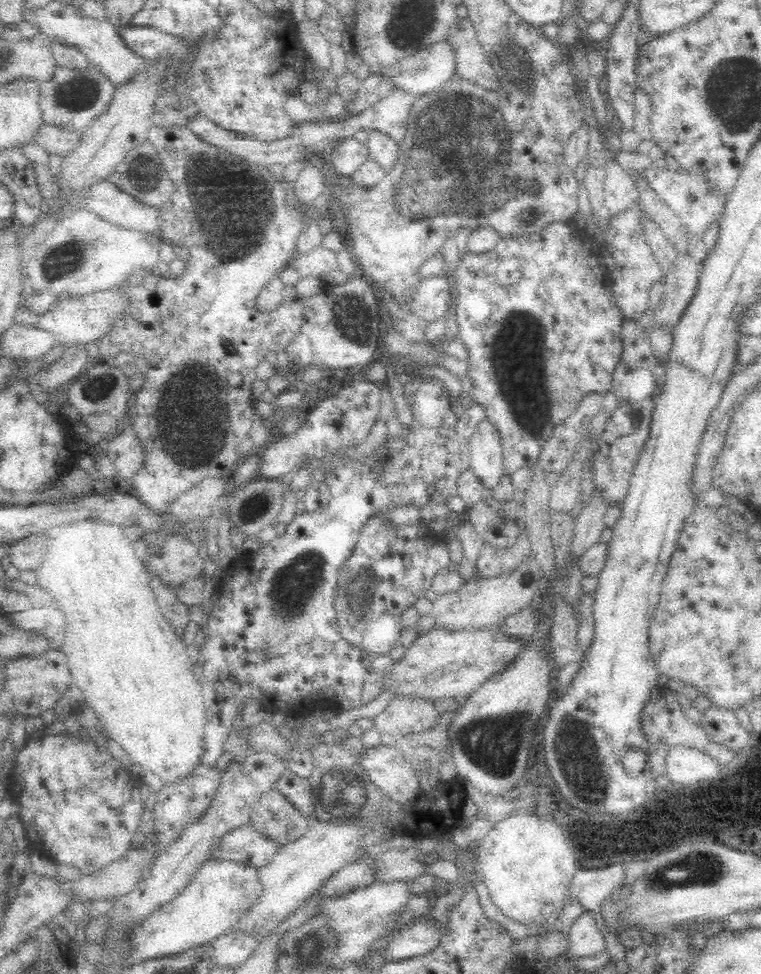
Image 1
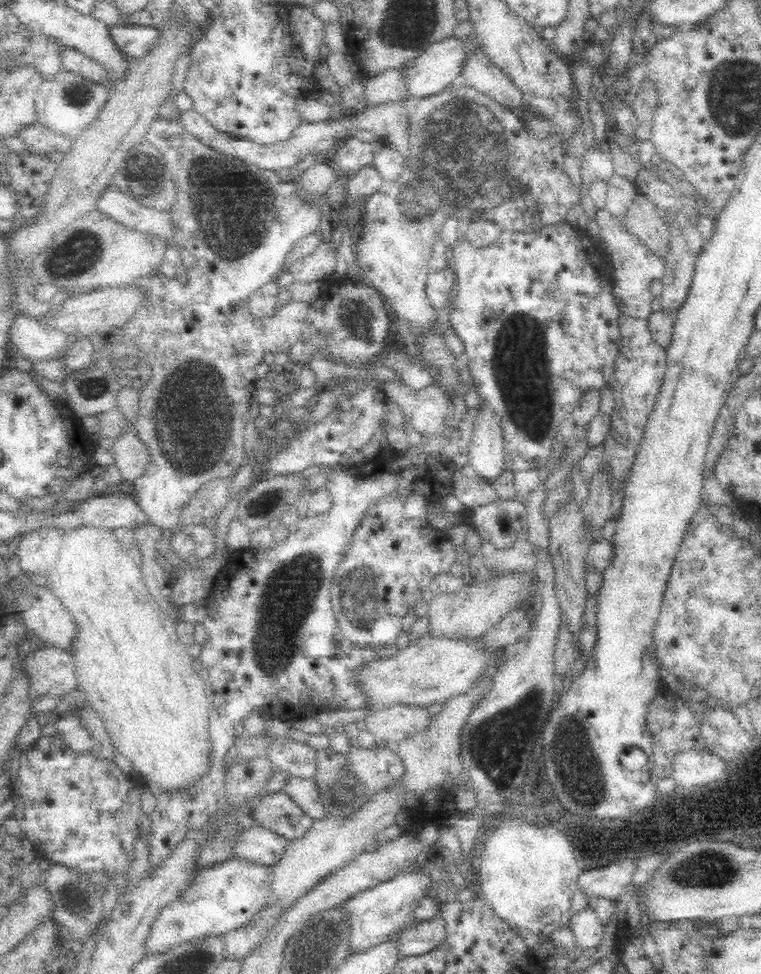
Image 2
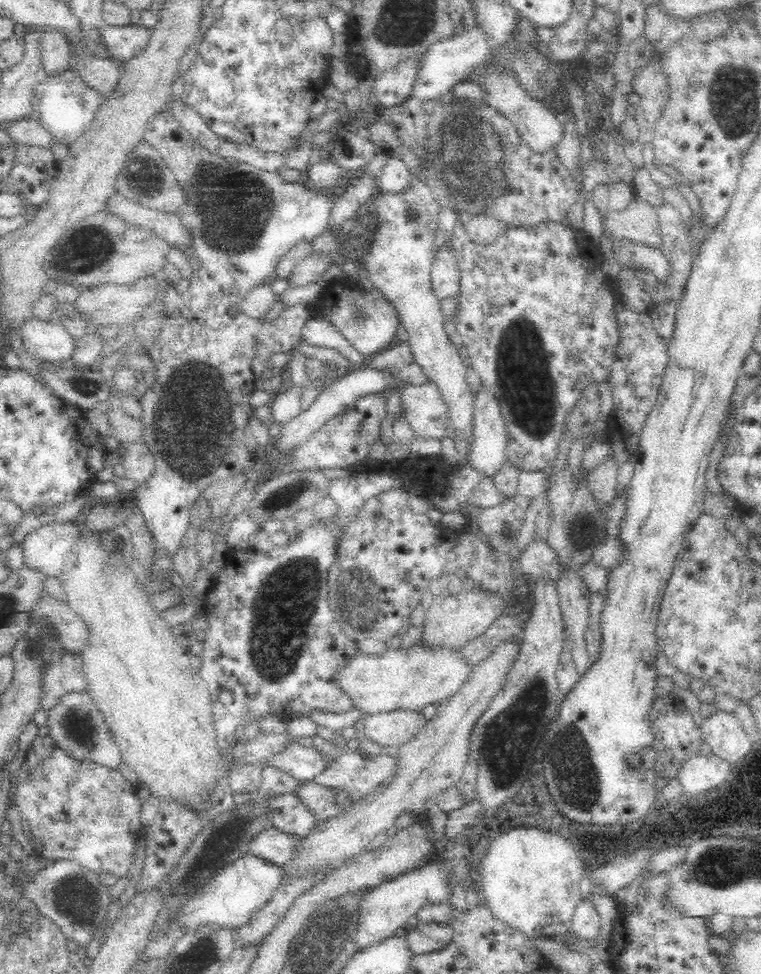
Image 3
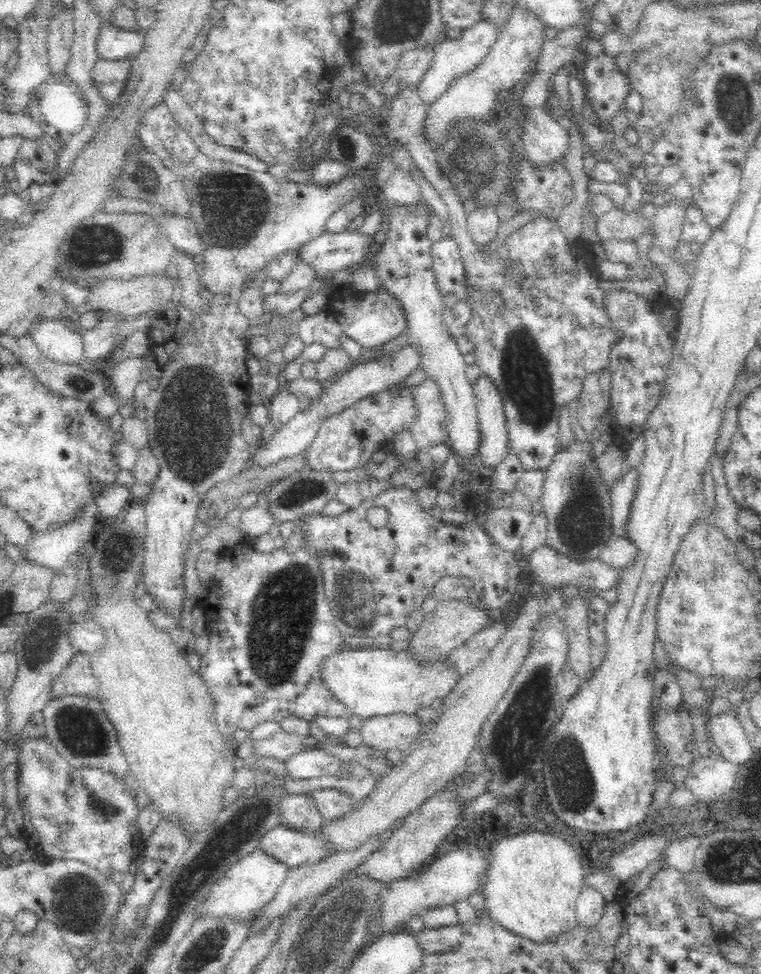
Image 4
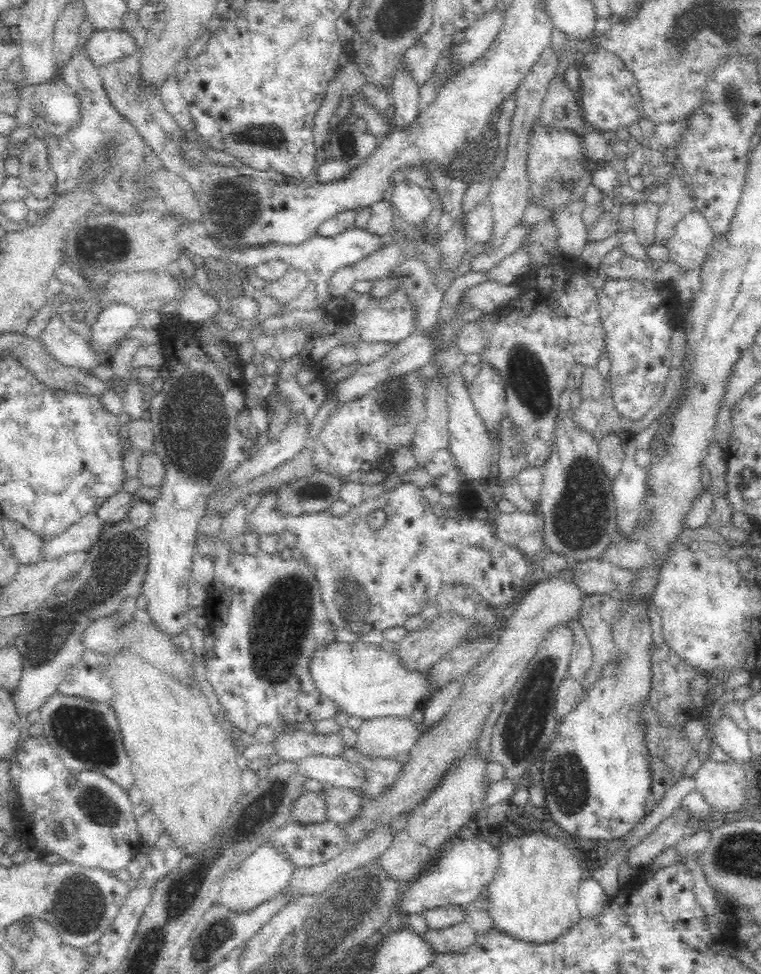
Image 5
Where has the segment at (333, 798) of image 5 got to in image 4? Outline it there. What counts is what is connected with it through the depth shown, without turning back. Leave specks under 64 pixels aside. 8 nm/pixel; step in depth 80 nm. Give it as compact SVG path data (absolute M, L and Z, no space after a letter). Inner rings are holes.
M308 788L304 794L314 803L324 821L340 818L354 803L346 793L336 789Z

